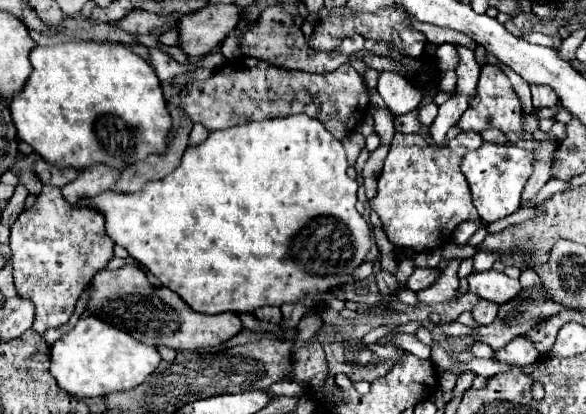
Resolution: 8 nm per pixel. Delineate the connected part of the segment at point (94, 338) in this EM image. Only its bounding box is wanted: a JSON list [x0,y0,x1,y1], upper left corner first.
[50,318,160,398]

